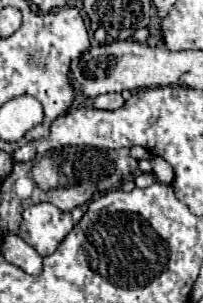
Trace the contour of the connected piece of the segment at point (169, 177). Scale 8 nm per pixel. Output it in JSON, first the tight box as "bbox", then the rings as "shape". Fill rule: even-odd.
{"bbox":[151,157,173,185],"shape":[[[151,157],[151,165],[153,165],[153,175],[155,175],[157,181],[167,183],[167,185],[173,181],[173,169],[171,169],[171,165],[165,159]]]}

